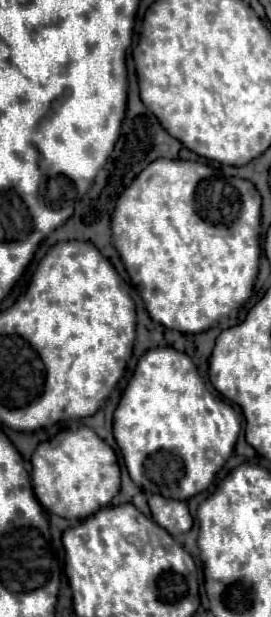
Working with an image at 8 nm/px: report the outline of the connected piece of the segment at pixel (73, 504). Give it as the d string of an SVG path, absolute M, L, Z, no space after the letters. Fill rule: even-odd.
M90 427L60 431L54 439L36 447L32 455L32 485L48 513L66 519L86 519L98 509L108 507L120 491L120 467L116 453Z

